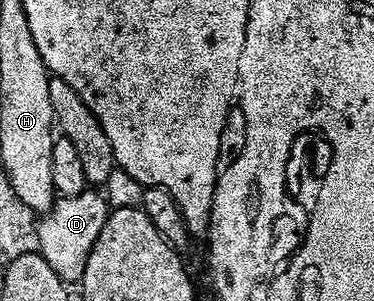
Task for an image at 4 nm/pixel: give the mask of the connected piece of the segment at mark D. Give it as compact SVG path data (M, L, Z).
M86 192L74 198L61 198L49 211L47 217L38 221L39 244L44 248L43 253L48 258L53 271L66 284L84 283L84 262L89 259L89 253L95 248L95 244L109 219L111 206L108 206L97 194L100 193Z

